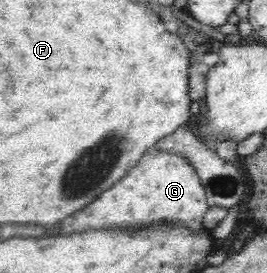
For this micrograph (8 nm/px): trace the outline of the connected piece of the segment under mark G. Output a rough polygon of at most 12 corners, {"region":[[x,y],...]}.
{"region":[[145,152],[125,177],[63,219],[75,229],[196,230],[209,207],[187,157]]}

